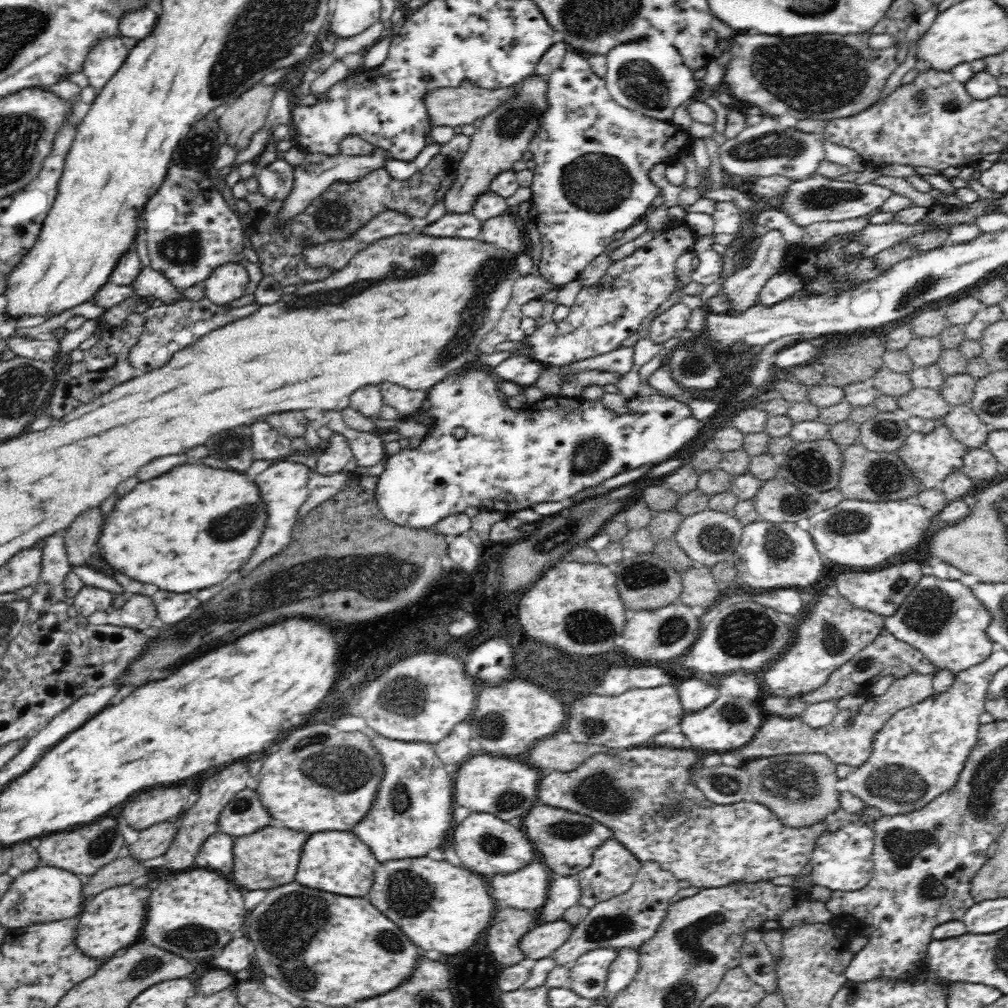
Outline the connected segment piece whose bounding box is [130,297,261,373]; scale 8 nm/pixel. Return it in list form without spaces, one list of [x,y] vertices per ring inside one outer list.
[[[206,297],[199,300],[182,298],[173,303],[166,303],[146,310],[146,324],[140,340],[130,350],[130,361],[139,373],[148,372],[164,366],[175,352],[190,346],[201,336],[226,326],[236,320],[242,320],[258,312],[261,305],[250,303],[240,308],[225,309],[222,305],[210,302]]]

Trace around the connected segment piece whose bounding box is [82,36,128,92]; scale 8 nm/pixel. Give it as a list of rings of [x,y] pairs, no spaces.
[[[108,36],[94,44],[84,61],[82,71],[88,77],[89,85],[101,91],[114,73],[122,66],[128,50],[120,42],[119,36]]]

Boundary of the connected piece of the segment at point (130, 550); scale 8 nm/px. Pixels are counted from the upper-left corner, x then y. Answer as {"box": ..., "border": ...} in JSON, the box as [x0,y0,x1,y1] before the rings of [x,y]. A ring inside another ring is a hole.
{"box":[98,464,269,594],"border":[[[196,464],[176,466],[150,482],[136,484],[134,490],[116,504],[104,534],[99,536],[98,550],[116,570],[168,592],[180,594],[220,584],[232,572],[240,570],[260,544],[269,522],[268,505],[260,493],[254,480],[249,480],[244,472]]]}

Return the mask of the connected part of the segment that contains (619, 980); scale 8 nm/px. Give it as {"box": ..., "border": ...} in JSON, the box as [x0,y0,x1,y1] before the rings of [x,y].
{"box":[605,946,640,998],"border":[[[624,946],[618,949],[618,956],[610,964],[605,988],[609,998],[615,997],[618,992],[626,988],[640,969],[639,948]]]}

